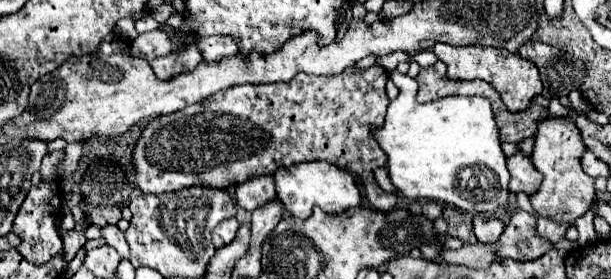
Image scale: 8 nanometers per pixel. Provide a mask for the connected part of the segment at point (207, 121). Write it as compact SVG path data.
M352 65L348 67L348 71L332 77L298 73L286 83L280 81L268 85L234 85L214 95L212 109L198 107L194 115L188 117L182 111L156 117L142 131L134 147L134 183L142 193L150 195L180 191L192 185L226 189L258 175L270 175L270 171L276 171L276 167L280 165L320 159L358 175L370 205L378 211L392 211L396 207L396 195L382 191L374 179L374 169L386 163L386 155L372 133L374 129L382 127L390 103L386 95L386 77L386 69L378 65L372 65L368 69L358 69L356 65Z

